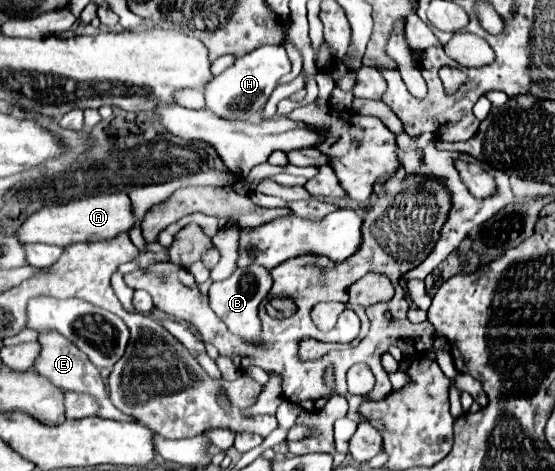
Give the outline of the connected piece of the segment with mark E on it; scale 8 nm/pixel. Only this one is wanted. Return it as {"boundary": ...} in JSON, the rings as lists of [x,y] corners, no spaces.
{"boundary":[[[57,332],[39,334],[39,344],[43,346],[43,350],[41,350],[35,366],[37,366],[37,372],[41,376],[45,376],[53,386],[61,388],[63,392],[77,392],[77,394],[91,394],[91,396],[95,396],[97,402],[99,402],[99,410],[95,412],[95,416],[99,416],[99,418],[113,418],[113,420],[125,420],[127,418],[125,414],[121,414],[109,402],[109,394],[107,394],[107,388],[105,388],[105,384],[101,380],[99,370],[89,362],[89,358],[75,344],[71,344],[67,338],[63,338]]]}

